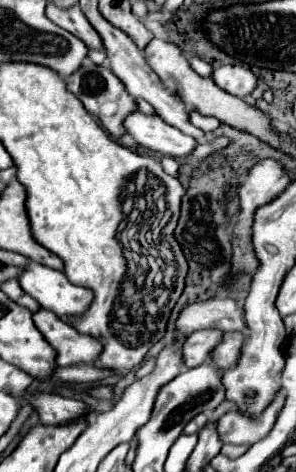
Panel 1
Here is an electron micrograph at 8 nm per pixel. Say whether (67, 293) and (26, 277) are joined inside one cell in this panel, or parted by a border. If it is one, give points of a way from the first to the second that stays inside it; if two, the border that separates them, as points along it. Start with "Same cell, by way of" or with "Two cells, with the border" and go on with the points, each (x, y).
Same cell, by way of (62, 302)

